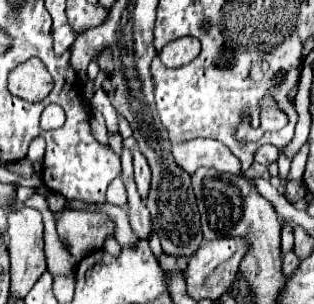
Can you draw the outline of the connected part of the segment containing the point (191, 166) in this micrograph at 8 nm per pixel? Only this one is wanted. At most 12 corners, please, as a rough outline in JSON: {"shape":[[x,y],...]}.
{"shape":[[217,140],[173,146],[179,168],[237,174],[239,160]]}

